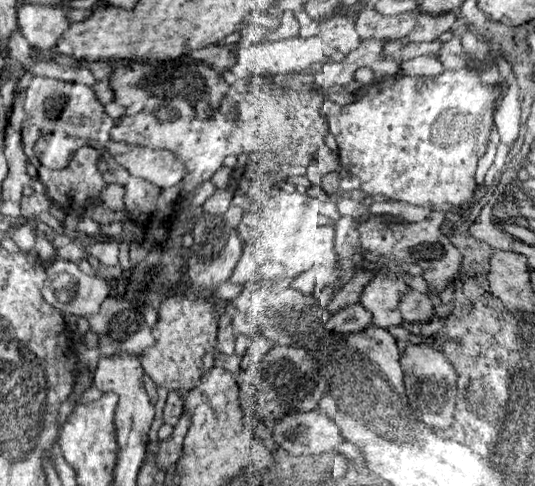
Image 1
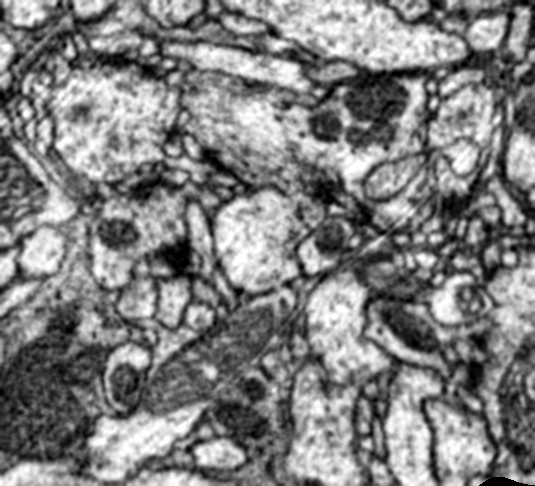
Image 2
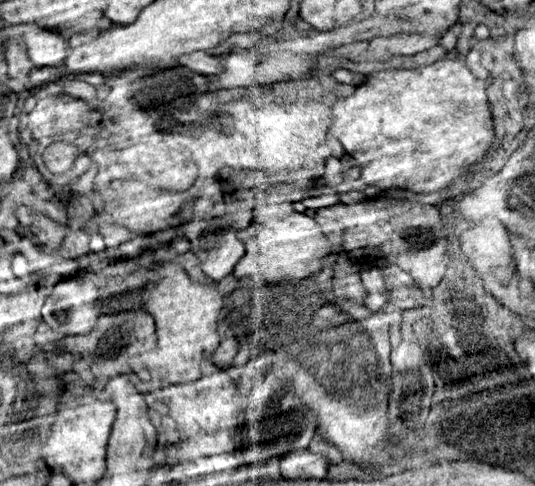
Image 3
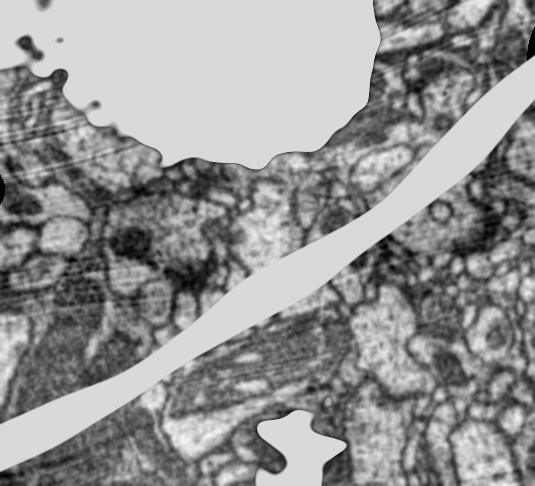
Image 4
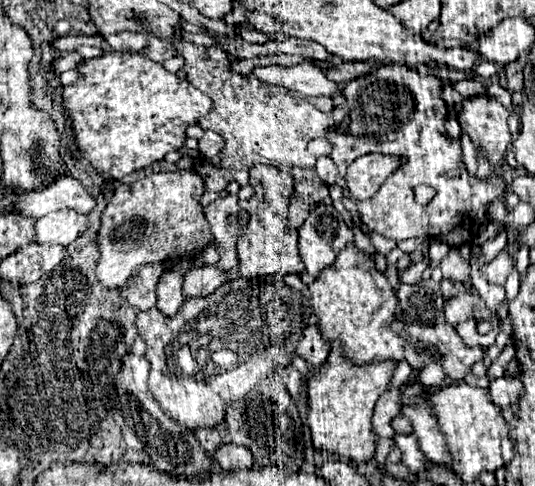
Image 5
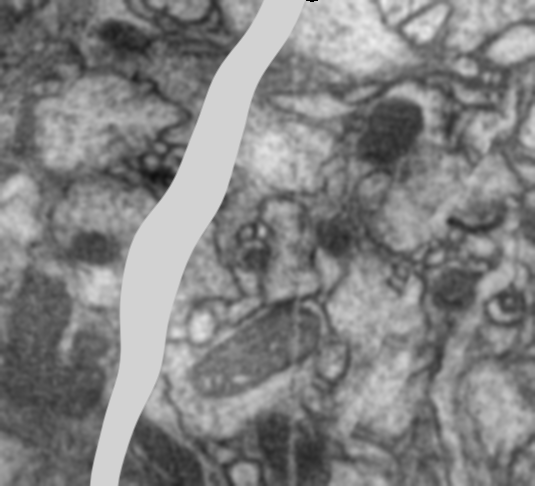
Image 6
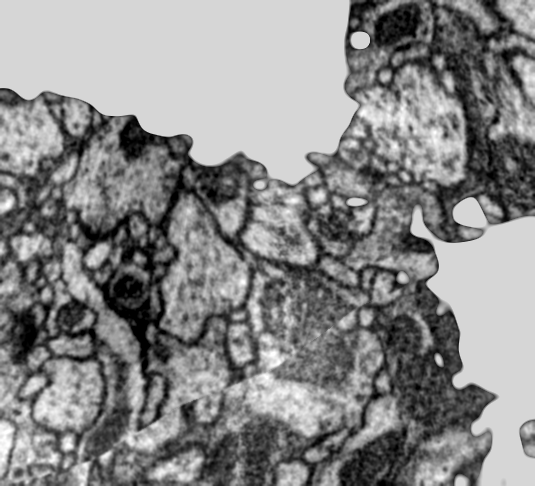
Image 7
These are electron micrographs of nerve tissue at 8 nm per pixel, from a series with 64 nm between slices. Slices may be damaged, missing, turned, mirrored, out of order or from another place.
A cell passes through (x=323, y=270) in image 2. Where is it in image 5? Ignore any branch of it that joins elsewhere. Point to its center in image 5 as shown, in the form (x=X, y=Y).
(x=326, y=233)

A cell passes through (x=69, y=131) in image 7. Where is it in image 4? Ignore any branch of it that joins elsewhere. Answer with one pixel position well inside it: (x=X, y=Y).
(x=445, y=88)

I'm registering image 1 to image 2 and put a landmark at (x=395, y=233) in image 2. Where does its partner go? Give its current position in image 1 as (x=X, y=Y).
(x=140, y=226)

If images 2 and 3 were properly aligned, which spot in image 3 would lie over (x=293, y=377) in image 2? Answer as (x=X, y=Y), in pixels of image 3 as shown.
(x=236, y=384)

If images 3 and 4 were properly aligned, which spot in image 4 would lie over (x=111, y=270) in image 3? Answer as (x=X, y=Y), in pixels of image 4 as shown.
(x=444, y=291)

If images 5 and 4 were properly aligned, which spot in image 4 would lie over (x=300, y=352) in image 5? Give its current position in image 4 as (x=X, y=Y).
(x=343, y=377)

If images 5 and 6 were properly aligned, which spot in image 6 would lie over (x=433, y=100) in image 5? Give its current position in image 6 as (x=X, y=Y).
(x=435, y=113)

